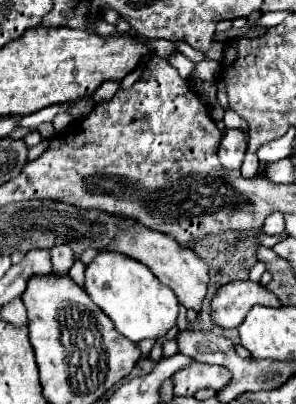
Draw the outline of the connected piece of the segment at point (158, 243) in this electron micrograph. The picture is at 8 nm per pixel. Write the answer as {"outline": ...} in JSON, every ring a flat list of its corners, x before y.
{"outline":[[130,220,130,230,132,230,134,238,126,238,124,234,118,234,112,242,112,250,120,252,120,254,126,254,126,256,146,264,162,284,168,284,174,290,178,302,184,308,196,310,196,314,200,314,202,300,204,300,206,288,208,288,208,266,190,248,182,248,168,234,150,230,142,224,138,224,136,220]]}

